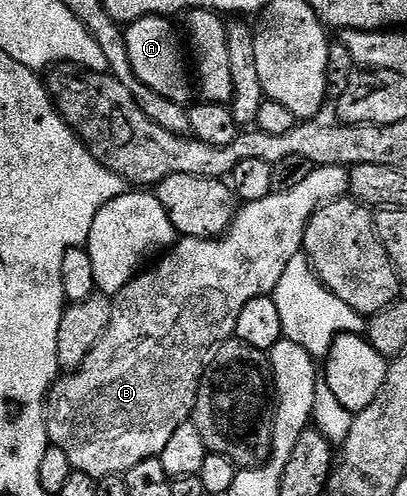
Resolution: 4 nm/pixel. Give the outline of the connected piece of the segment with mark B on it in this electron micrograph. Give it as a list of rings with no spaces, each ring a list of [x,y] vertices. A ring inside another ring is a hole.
[[[316,166],[297,188],[277,190],[265,200],[246,203],[222,238],[180,237],[158,259],[159,266],[152,265],[136,274],[128,286],[114,295],[111,323],[105,328],[105,336],[97,340],[97,348],[85,356],[85,364],[79,370],[64,373],[47,394],[47,436],[50,445],[69,456],[72,471],[98,480],[126,475],[141,460],[158,458],[173,432],[194,415],[199,385],[215,351],[235,338],[241,308],[249,300],[274,295],[277,280],[281,280],[289,260],[303,249],[309,220],[321,208],[348,197],[350,188],[348,167]]]

